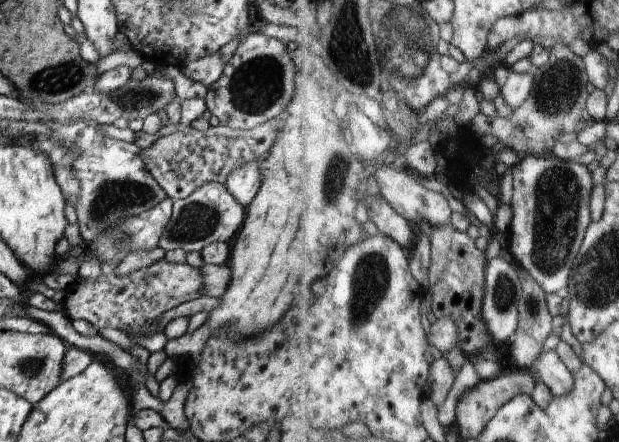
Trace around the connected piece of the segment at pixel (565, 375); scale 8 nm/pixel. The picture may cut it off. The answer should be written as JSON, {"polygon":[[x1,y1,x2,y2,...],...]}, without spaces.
{"polygon":[[555,350,543,354,534,370,553,389,557,397,568,397,576,391,578,385,576,374]]}

